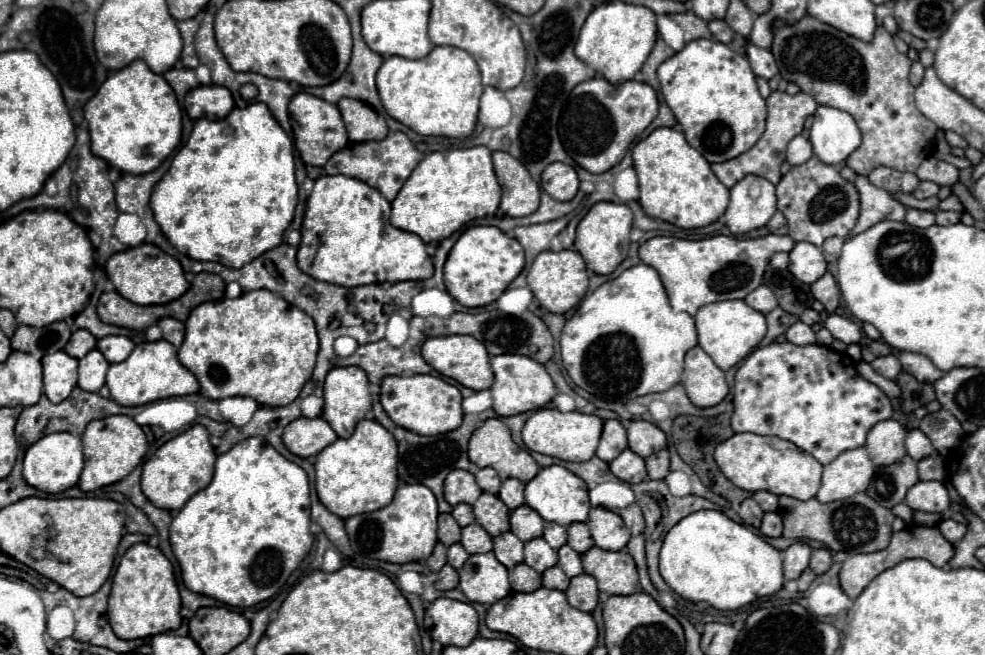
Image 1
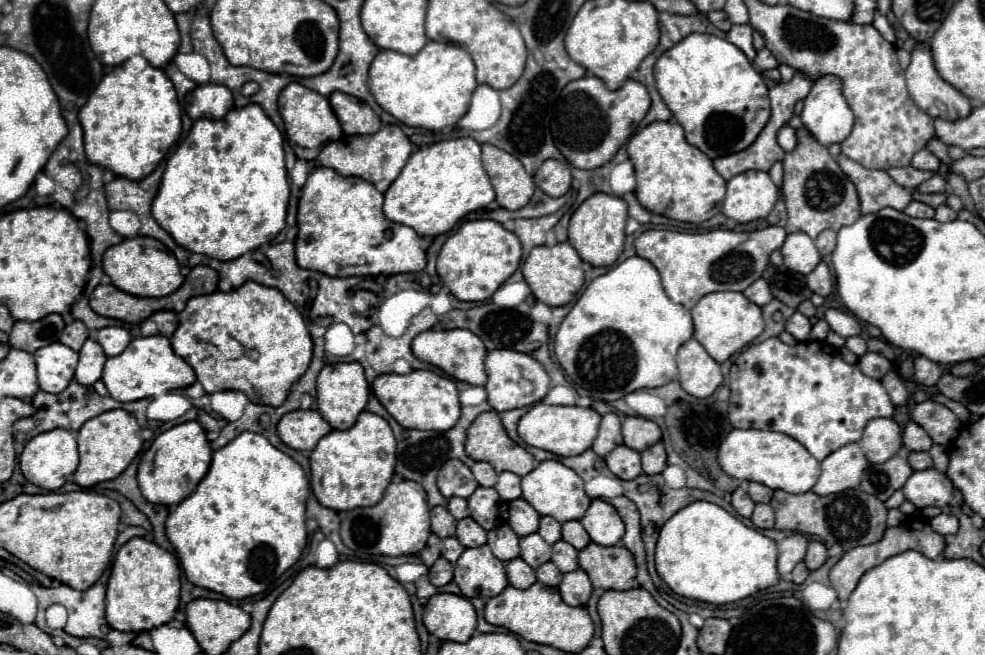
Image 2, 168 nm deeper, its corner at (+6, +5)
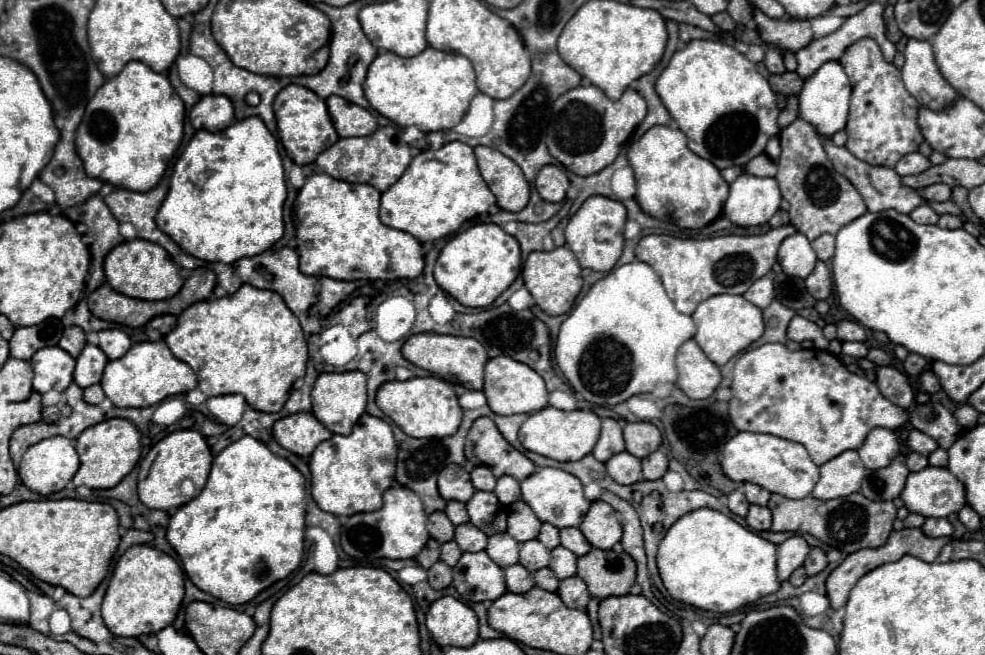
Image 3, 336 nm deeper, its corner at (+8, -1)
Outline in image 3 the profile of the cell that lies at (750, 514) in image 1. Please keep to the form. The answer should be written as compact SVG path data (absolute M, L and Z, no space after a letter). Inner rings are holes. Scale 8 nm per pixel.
M732 491L732 493L728 495L728 509L730 509L734 515L746 517L746 515L748 515L748 507L750 507L750 503L746 501L746 497L744 497L740 491Z

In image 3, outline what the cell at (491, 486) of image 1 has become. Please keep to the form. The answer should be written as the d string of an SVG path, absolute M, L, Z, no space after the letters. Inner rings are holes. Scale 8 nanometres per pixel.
M480 465L480 467L476 467L470 475L472 475L472 485L474 485L476 489L480 489L480 491L494 491L494 487L496 487L496 477L492 475L492 471L490 471L488 467Z

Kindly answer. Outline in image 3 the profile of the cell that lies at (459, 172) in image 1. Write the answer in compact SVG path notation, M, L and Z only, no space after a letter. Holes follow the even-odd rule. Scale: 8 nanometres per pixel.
M452 141L440 149L424 149L412 159L404 175L382 193L380 221L392 229L410 233L420 243L428 243L456 233L464 221L488 211L494 203L496 199L478 171L474 149Z

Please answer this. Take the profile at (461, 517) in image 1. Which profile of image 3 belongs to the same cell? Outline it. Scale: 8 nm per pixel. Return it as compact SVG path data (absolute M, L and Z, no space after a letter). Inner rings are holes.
M448 501L446 505L446 511L448 519L454 523L454 525L462 525L468 521L468 511L466 511L466 505L460 503L460 501Z

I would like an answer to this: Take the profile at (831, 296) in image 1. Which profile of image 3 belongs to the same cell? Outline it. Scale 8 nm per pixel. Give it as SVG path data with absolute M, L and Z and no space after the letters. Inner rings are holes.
M818 261L814 271L806 277L806 289L814 299L826 299L832 293L832 275L824 261Z

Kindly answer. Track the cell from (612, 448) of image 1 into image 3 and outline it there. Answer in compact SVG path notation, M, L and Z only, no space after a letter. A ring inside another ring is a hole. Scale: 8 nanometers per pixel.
M602 419L602 433L592 455L604 463L612 455L622 453L622 451L624 451L624 439L622 439L620 423L616 419Z

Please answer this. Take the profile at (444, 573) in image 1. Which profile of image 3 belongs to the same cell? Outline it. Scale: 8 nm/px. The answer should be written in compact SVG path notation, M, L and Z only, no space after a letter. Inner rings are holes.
M442 561L434 563L434 565L428 569L428 583L430 583L430 587L436 589L436 591L446 589L446 587L452 583L452 569L450 569L446 563L442 563Z

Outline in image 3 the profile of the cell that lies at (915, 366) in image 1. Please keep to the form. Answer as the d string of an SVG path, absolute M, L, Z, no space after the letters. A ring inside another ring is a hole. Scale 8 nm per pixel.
M926 369L922 375L920 375L920 387L926 391L926 393L938 393L940 391L940 383L938 383L938 377Z

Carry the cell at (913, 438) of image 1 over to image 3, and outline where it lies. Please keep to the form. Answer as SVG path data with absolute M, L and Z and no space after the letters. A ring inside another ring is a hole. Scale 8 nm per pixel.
M912 429L910 435L908 435L908 447L910 447L910 451L916 451L916 453L928 457L928 455L938 447L938 445L936 445L934 439L930 439L928 435L924 435L922 431Z

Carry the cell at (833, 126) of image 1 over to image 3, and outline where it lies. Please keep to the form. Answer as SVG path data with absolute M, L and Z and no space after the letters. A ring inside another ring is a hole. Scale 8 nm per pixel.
M838 61L824 63L810 79L804 81L804 89L798 97L800 119L806 119L822 137L832 139L834 133L842 131L848 121L848 101L850 101L850 81Z

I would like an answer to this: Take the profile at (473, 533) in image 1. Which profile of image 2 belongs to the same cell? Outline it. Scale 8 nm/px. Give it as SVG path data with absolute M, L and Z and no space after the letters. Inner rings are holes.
M472 517L458 521L456 537L464 547L480 547L486 543L486 531Z

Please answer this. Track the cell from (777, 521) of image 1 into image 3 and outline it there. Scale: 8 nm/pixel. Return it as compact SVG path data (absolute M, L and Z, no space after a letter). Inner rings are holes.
M750 505L746 523L750 525L750 529L754 531L768 531L772 525L772 513L768 507L758 507L758 505Z

